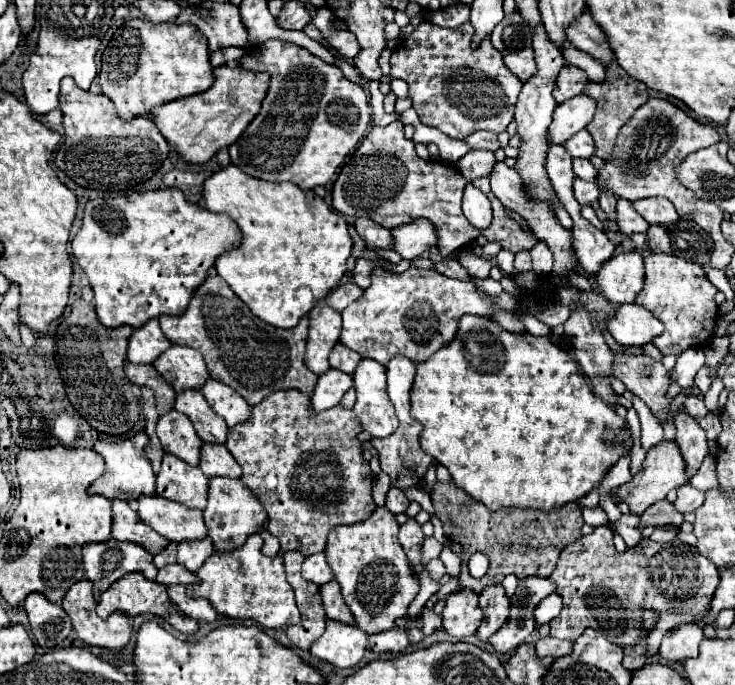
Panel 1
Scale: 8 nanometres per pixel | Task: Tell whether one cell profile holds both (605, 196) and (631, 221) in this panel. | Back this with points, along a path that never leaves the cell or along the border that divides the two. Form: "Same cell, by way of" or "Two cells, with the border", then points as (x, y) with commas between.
Two cells, with the border (616, 222), (617, 214), (615, 213), (615, 209), (617, 201), (619, 199)

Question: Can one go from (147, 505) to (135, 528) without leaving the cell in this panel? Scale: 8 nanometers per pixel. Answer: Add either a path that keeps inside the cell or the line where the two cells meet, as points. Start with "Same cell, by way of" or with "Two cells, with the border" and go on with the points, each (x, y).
Two cells, with the border (133, 502), (139, 517), (148, 526), (151, 526), (151, 529), (154, 529), (155, 533), (159, 534), (159, 537), (167, 538), (169, 542)

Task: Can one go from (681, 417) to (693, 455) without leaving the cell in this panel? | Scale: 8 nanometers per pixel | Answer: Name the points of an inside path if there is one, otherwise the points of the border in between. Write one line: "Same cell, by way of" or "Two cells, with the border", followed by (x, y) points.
Same cell, by way of (684, 438)

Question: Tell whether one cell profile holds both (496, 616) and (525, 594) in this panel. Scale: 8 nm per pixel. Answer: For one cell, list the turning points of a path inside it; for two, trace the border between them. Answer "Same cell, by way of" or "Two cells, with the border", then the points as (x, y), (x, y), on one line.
Two cells, with the border (488, 641), (490, 639), (490, 636), (492, 636), (494, 632), (497, 632), (506, 623), (506, 620), (510, 617), (510, 598)

